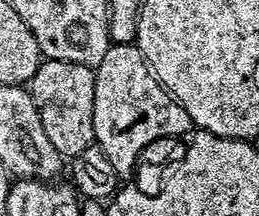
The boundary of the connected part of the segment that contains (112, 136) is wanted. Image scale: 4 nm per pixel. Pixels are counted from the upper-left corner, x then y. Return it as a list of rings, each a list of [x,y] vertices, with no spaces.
[[[134,44],[109,45],[106,56],[102,56],[102,64],[94,69],[95,145],[106,152],[110,164],[114,164],[114,172],[128,180],[133,177],[136,161],[146,144],[159,138],[180,138],[193,129],[193,124],[190,116],[186,116],[186,108],[172,99]]]

